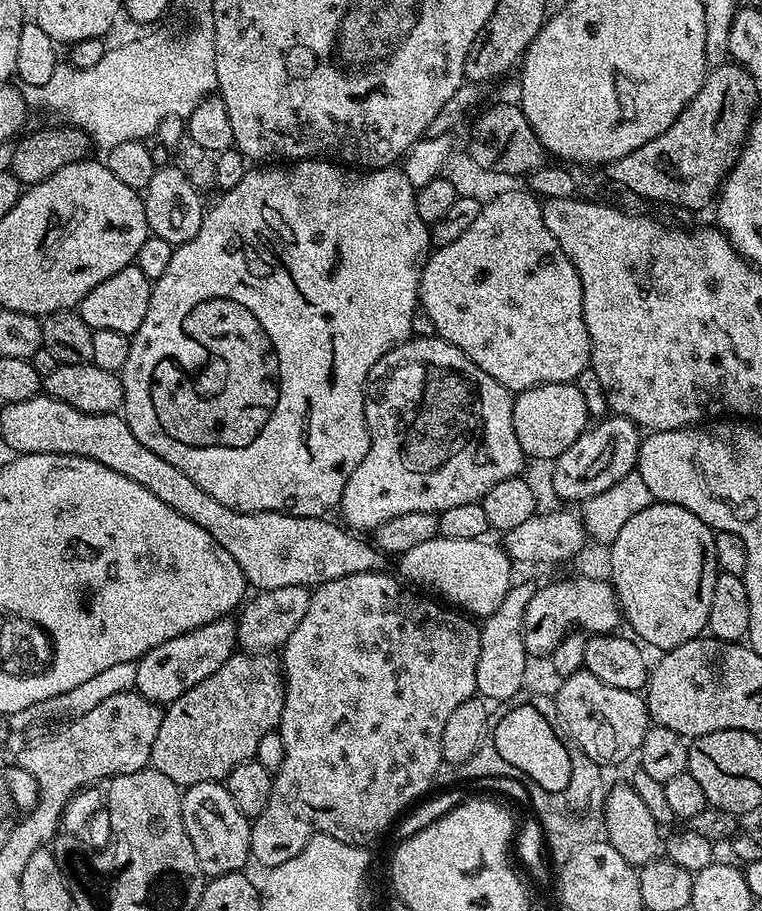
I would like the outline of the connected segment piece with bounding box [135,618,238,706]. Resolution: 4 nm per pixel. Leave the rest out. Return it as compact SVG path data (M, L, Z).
M225 618L206 622L186 634L178 634L178 638L170 638L170 642L162 642L162 646L154 646L154 650L147 652L135 661L136 665L136 687L135 691L141 692L146 699L161 706L173 704L190 686L198 686L202 678L210 678L214 670L220 669L225 662L237 651L238 641L236 638L236 620Z

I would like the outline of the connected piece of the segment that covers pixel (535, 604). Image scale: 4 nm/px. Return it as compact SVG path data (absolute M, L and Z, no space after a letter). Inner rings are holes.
M584 576L581 580L556 580L553 584L544 584L533 591L529 604L526 606L526 614L522 622L522 638L529 657L551 657L562 638L576 629L583 629L588 634L612 634L621 627L622 613L620 603L616 600L616 591L607 579L595 580L592 576Z

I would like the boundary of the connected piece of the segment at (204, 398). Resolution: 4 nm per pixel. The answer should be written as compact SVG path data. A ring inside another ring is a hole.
M313 158L311 160L298 160L295 162L284 162L280 168L268 168L272 166L252 166L248 173L234 186L219 198L216 205L209 207L202 218L202 226L198 226L198 234L190 238L190 242L177 244L173 247L170 266L166 266L166 274L158 278L152 285L150 294L150 310L146 310L146 318L142 318L142 326L133 332L130 339L130 355L126 357L126 366L120 371L119 378L124 387L124 403L122 415L124 421L134 430L134 438L146 446L146 450L154 450L158 458L166 458L170 466L178 466L186 478L198 482L210 498L218 498L222 506L230 506L239 512L291 512L294 516L318 516L323 517L328 511L335 509L342 498L342 490L346 490L346 482L354 470L366 458L370 450L370 434L366 426L366 414L364 413L364 386L368 382L368 375L382 357L392 348L397 348L413 335L411 330L411 319L418 309L420 298L420 275L424 269L424 261L430 255L430 228L422 218L418 218L418 206L416 205L416 189L412 187L410 178L396 166L387 168L374 168L371 170L357 170L352 166L345 166L339 162L333 162L328 158Z

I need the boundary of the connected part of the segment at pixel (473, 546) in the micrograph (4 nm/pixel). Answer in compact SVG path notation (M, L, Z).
M436 537L429 542L414 546L399 557L399 575L413 585L431 585L442 594L445 601L469 615L478 618L489 616L498 608L510 589L512 577L512 561L508 553L499 545L492 545L488 540L446 539Z

